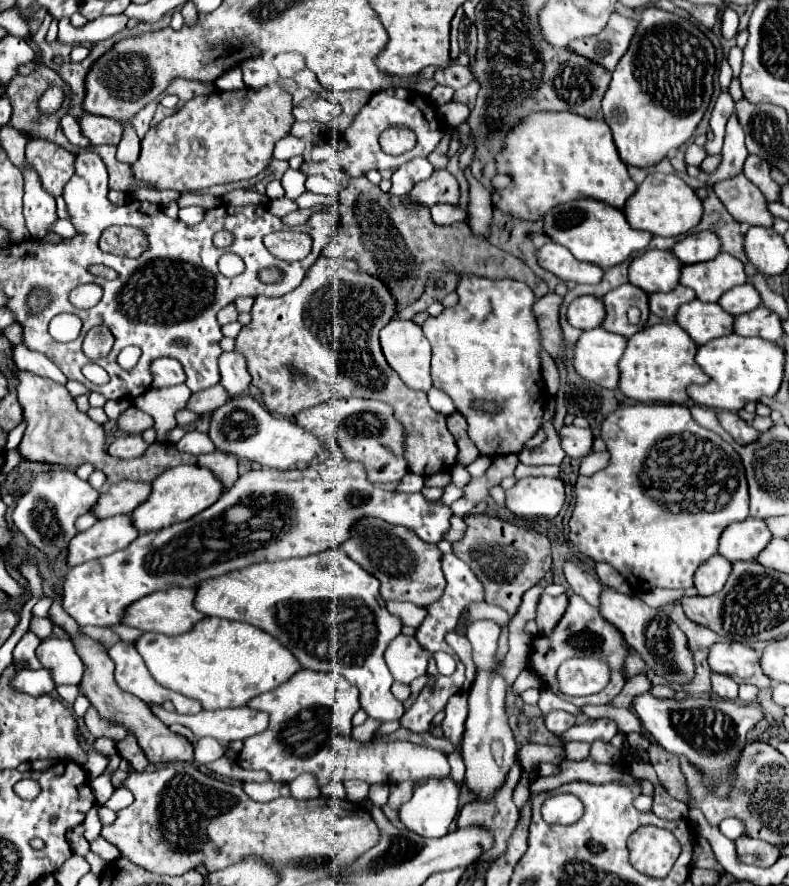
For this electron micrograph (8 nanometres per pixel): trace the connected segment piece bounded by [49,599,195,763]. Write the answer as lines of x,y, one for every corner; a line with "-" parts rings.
55,599
53,611
49,611
49,619
51,619
55,625
63,627
63,629
71,635
71,639
73,639
73,643
75,643
75,647
77,647
77,653
79,653
79,657
83,659
85,667
87,667
87,669
85,669
85,675
83,675
83,681
81,681
83,693
89,697
91,705
97,707
97,711
99,711
101,717
125,725
127,731
131,731
131,733
137,737
139,747
145,751
149,763
193,761
195,745
193,745
187,737
181,737
181,735
175,735
173,731
169,731
169,727
163,725
163,723
149,711
149,707
147,707
141,699
137,699
135,695
129,695
127,691
123,691
123,689
115,683
115,675
113,675
115,665
113,665
111,657
105,653
105,649
103,649
97,641
93,641
93,639
89,639
89,637
85,637
85,635
79,635
79,625
73,623
73,619
63,611
59,599

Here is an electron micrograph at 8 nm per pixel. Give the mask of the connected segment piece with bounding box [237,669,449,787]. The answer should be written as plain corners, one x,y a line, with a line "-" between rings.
301,669
289,683
269,693
253,697
249,703
253,709
267,711
271,715
269,729
261,735
245,739
237,763
243,769
267,771
271,781
291,783
301,773
313,773
319,785
329,781
361,779
373,783
399,783
417,779
445,779
449,775
447,757
429,747
417,747
413,743
357,743
351,739
351,719
359,709
359,689
343,675

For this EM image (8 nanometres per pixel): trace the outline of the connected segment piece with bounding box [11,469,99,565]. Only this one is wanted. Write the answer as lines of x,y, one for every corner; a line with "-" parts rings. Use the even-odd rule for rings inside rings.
55,469
47,473
33,475
27,491
15,497
13,523
27,537
27,541
43,553
43,557
53,565
61,553
67,551
69,541
77,535
75,519
89,511
89,507
97,501
99,491
95,491
87,481
81,481
69,469

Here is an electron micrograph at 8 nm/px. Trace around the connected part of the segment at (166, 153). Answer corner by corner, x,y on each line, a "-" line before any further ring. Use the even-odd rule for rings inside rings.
271,85
263,89
241,89
241,91
215,91
205,97
195,97
187,101
177,113
165,117
159,125
151,127
141,141
141,157
131,165
135,179
155,187
173,191
199,191
213,187
217,183
231,183
241,179
251,179
261,173
271,157
273,145
281,137
289,135
295,117
291,113
291,95
283,89

